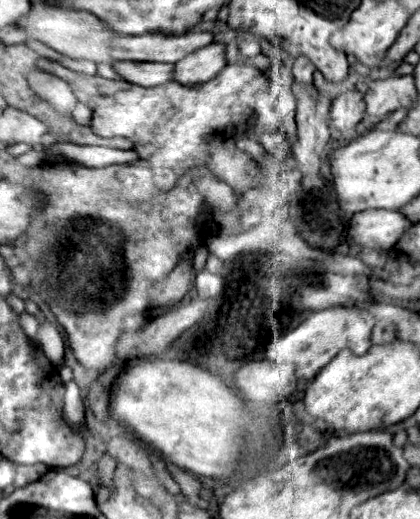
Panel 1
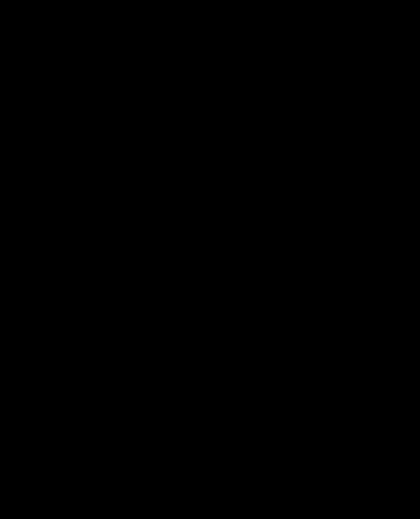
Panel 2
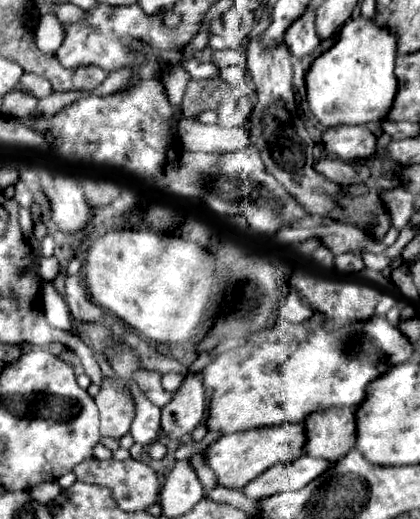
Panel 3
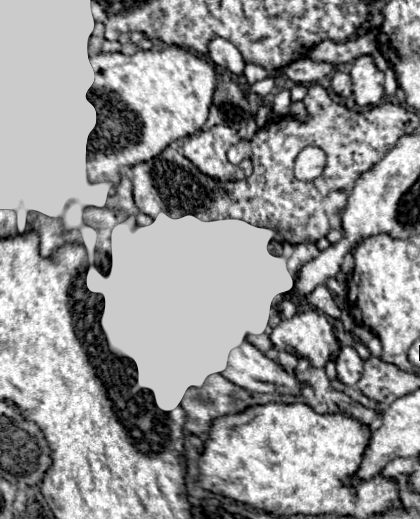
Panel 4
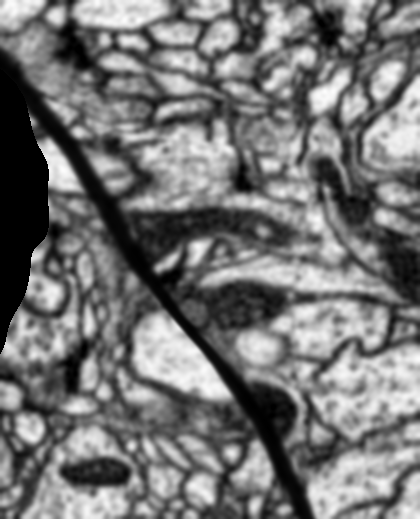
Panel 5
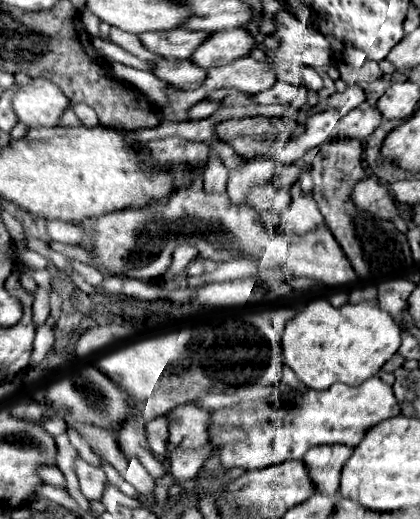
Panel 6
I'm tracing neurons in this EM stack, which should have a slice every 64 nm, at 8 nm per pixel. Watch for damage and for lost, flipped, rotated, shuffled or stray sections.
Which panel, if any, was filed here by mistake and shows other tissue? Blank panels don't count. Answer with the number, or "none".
4

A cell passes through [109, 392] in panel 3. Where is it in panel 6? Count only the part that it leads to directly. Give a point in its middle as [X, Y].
[91, 479]

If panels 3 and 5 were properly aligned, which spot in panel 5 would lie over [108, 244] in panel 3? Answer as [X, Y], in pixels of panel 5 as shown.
[160, 323]

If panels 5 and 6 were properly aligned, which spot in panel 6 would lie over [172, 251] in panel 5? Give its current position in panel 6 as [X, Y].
[155, 260]

